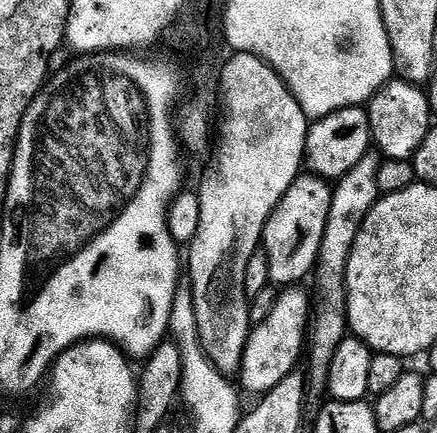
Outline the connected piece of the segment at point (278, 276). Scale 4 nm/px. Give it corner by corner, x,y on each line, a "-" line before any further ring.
300,174
273,208
263,225
261,241
261,251
269,262
272,285
299,286
310,272
312,275
316,271
321,242
325,238
325,222
329,222
332,191
332,185
323,177

